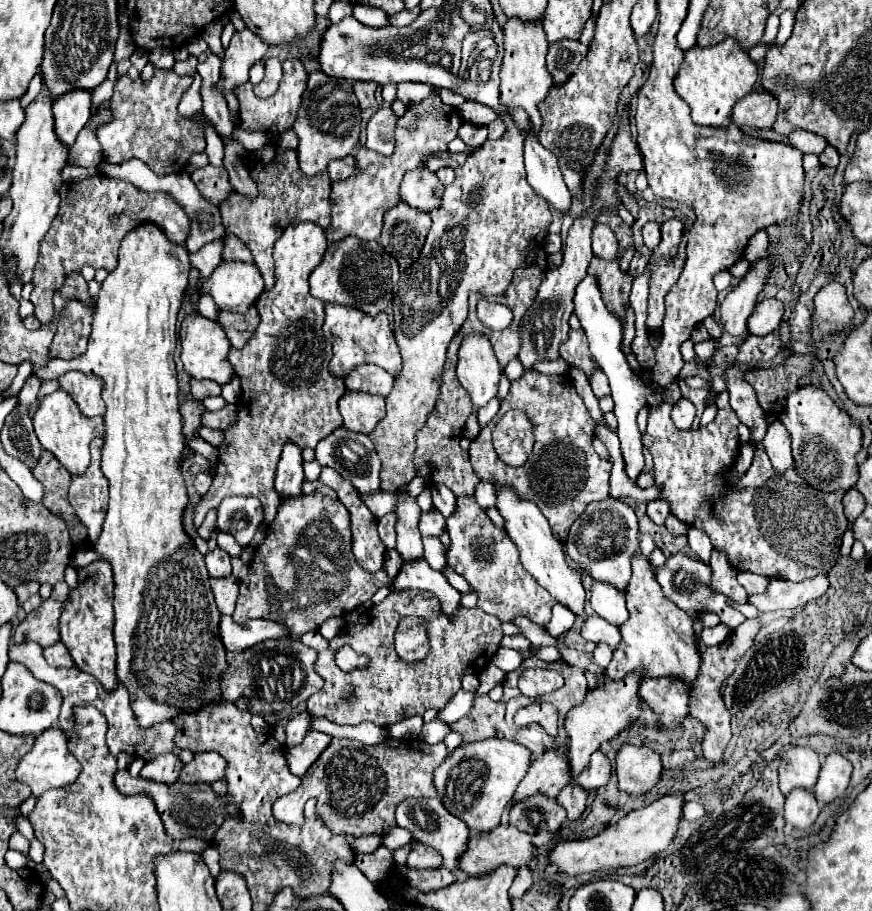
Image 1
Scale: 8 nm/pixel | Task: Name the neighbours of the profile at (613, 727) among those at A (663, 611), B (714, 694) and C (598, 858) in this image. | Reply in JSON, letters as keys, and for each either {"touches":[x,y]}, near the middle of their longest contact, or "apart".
{"A":{"touches":[626,675]},"B":"apart","C":"apart"}

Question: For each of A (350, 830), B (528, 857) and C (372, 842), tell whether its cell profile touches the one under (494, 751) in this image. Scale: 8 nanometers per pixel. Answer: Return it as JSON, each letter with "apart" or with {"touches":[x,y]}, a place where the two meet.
{"A":{"touches":[433,775]},"B":{"touches":[486,831]},"C":"apart"}

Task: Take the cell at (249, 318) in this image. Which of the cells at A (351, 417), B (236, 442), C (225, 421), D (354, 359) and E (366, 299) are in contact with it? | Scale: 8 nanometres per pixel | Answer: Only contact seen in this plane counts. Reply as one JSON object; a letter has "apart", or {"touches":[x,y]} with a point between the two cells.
{"A":"apart","B":{"touches":[253,332]},"C":"apart","D":"apart","E":"apart"}

